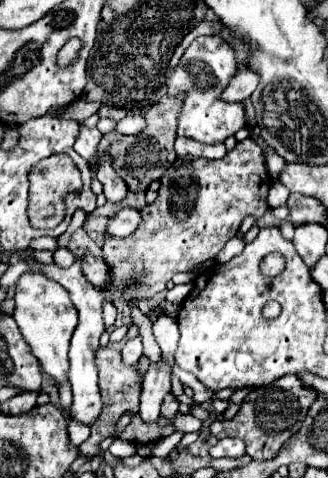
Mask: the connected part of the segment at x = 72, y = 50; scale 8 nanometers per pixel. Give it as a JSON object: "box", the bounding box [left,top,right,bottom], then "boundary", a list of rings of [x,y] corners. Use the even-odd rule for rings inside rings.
{"box":[57,38,81,66],"boundary":[[[77,38],[69,40],[69,42],[67,42],[67,44],[61,48],[57,62],[59,62],[61,66],[69,66],[69,64],[71,64],[71,62],[77,58],[79,48],[81,48],[81,40],[77,40]]]}

